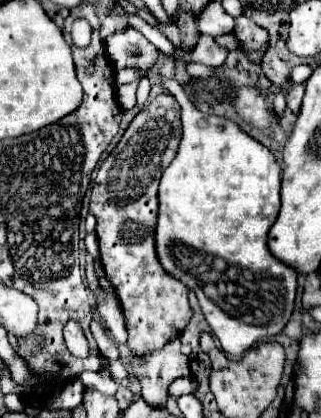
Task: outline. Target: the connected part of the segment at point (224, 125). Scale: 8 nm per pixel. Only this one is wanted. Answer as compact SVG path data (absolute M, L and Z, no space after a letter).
M161 75L158 79L181 105L183 137L177 157L165 169L159 185L157 255L175 279L197 293L205 319L223 351L243 355L259 339L281 333L295 307L297 271L273 257L267 247L267 233L279 213L281 167L273 153L249 137L239 125L223 117L201 113L175 79L165 79Z

